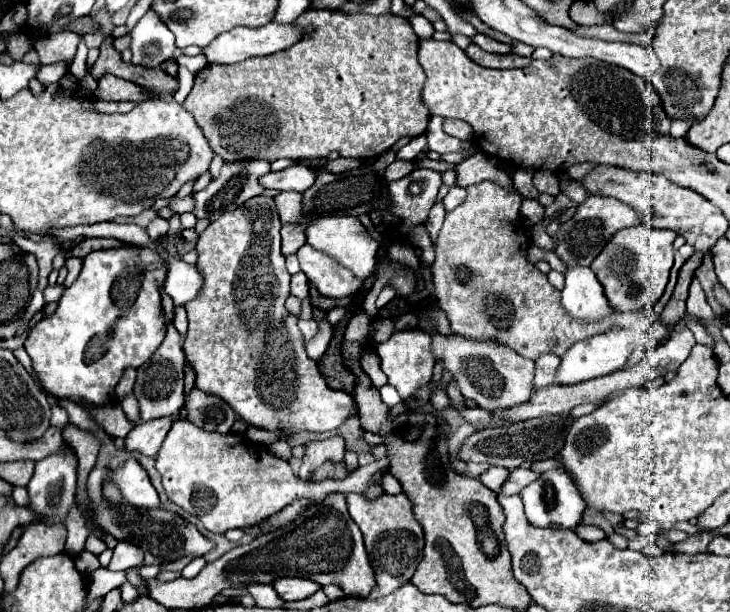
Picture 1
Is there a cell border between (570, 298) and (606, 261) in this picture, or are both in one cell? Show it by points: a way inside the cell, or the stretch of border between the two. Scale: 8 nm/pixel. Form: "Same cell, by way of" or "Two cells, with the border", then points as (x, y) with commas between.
Two cells, with the border (591, 267), (591, 270), (597, 276), (597, 280), (599, 280), (605, 291), (605, 296), (609, 299), (609, 304), (612, 304), (613, 308), (618, 311)

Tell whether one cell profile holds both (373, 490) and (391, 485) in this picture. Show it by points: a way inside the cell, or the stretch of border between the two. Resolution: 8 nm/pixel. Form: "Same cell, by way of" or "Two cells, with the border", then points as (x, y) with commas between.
Two cells, with the border (386, 494), (385, 490), (381, 487), (381, 484), (379, 484), (379, 480), (381, 480), (381, 478), (385, 476), (388, 470)

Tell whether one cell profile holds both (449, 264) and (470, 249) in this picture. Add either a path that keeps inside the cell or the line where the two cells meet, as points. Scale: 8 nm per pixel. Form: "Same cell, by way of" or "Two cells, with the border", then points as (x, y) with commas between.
Same cell, by way of (457, 252)

